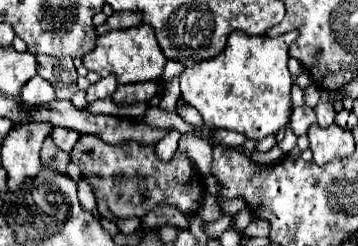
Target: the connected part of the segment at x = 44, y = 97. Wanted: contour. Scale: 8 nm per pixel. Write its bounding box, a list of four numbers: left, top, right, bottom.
[20,76,54,104]

